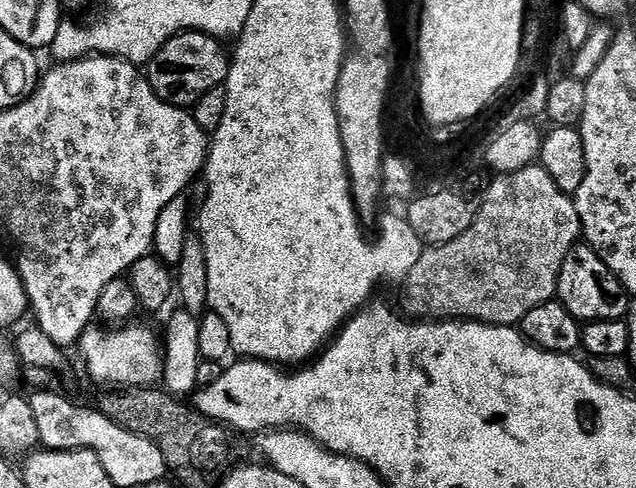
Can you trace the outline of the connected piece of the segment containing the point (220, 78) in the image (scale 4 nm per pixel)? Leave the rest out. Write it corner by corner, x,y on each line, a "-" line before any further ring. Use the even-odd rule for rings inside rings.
182,31
170,37
154,58
146,64
148,83
154,93
162,100
175,107
195,108
199,99
204,99
212,90
223,88
228,82
229,52
224,52
225,44
214,35
201,31

